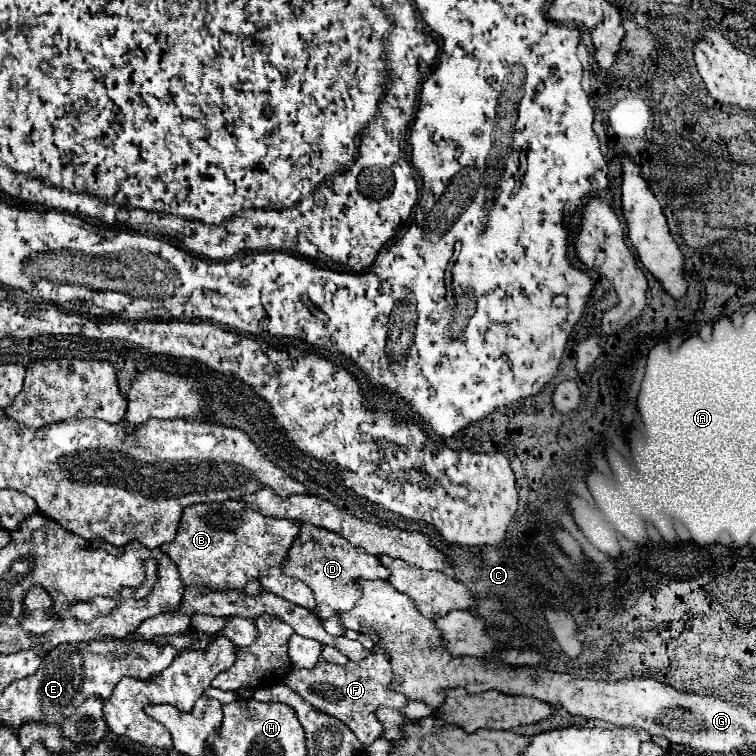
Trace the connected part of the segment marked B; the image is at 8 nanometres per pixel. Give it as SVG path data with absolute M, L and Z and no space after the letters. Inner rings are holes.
M243 500L193 504L183 510L175 540L171 544L163 544L161 550L177 564L181 580L187 586L245 588L249 580L257 580L263 588L287 598L289 602L313 610L315 596L311 588L297 578L285 576L281 570L299 530L299 522L267 518L253 508L247 508Z

